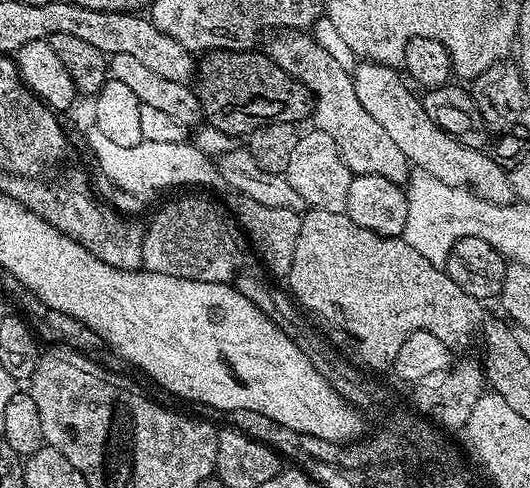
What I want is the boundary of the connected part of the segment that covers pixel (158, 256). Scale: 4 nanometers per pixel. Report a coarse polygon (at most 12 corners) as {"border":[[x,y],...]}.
{"border":[[207,197],[167,201],[146,222],[146,272],[257,279],[239,222]]}

